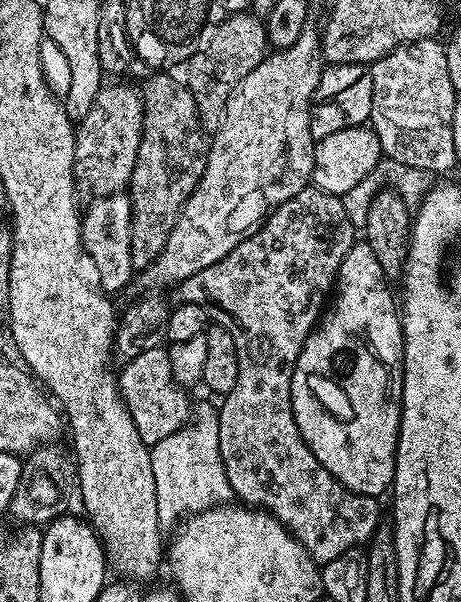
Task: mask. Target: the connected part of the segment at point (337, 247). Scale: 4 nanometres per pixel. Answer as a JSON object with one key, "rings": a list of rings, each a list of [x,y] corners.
{"rings":[[[309,185],[271,211],[261,226],[250,231],[220,262],[209,265],[208,269],[200,269],[200,273],[192,273],[192,277],[176,287],[178,303],[206,308],[209,318],[217,326],[228,329],[236,341],[236,385],[221,400],[222,407],[220,403],[217,408],[220,453],[231,492],[239,495],[245,506],[276,516],[289,527],[319,565],[332,562],[348,550],[369,544],[380,522],[379,500],[375,496],[361,495],[344,487],[342,482],[332,477],[332,473],[328,473],[328,469],[324,469],[324,465],[320,465],[320,461],[316,461],[316,453],[308,449],[296,425],[290,400],[292,373],[296,369],[300,349],[323,314],[340,265],[350,246],[356,242],[354,234],[356,228],[349,220],[341,198]]]}

